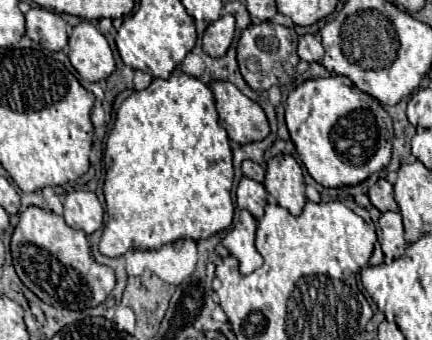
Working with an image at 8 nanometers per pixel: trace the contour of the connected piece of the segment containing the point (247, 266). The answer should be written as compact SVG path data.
M241 210L239 222L233 224L233 228L223 238L223 246L239 260L243 276L251 274L255 268L263 264L263 258L255 248L255 228L257 220L253 218L253 214Z

